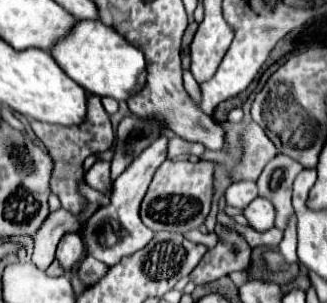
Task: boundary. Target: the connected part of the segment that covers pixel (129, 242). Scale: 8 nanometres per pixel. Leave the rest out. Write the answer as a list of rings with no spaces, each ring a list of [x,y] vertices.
[[[167,136],[157,138],[157,142],[153,142],[139,158],[135,158],[131,162],[131,166],[113,182],[113,192],[111,192],[109,204],[101,206],[83,224],[79,236],[85,244],[87,256],[93,256],[95,260],[99,260],[107,266],[115,266],[123,256],[129,256],[135,250],[141,250],[141,246],[145,246],[153,238],[153,232],[149,228],[145,228],[145,224],[139,218],[139,204],[145,196],[145,190],[147,190],[157,166],[161,166],[161,162],[165,160],[167,140],[169,140]]]

